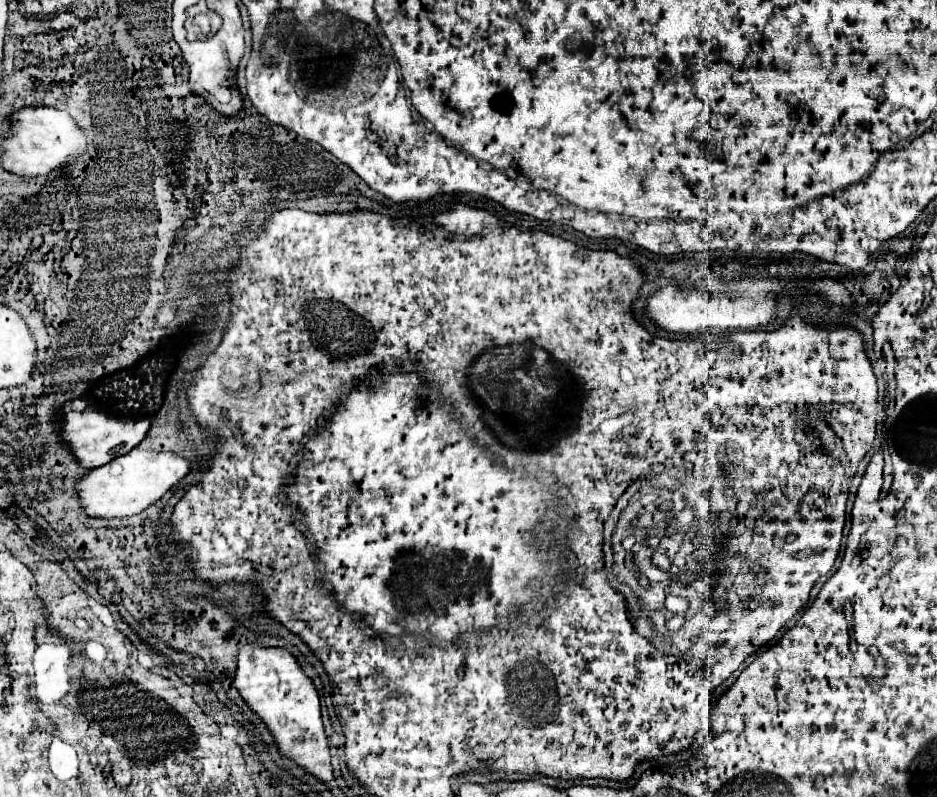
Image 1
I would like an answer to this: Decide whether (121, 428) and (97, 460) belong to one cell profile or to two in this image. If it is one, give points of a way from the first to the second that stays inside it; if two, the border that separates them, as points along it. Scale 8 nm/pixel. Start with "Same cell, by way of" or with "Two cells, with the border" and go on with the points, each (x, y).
Same cell, by way of (97, 459)

